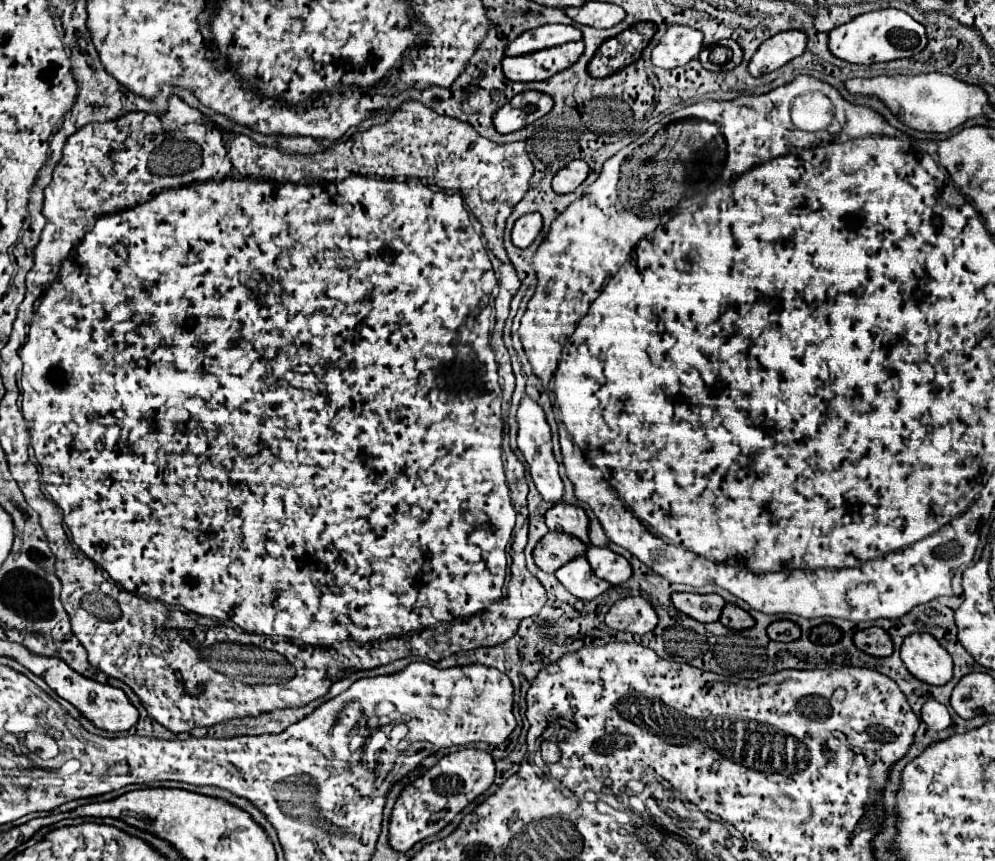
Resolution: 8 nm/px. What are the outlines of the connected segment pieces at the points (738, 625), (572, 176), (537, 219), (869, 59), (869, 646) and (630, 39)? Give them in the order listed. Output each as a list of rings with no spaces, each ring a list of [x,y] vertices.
[[[725,605],[723,613],[721,613],[721,623],[729,629],[749,629],[755,625],[755,619],[745,611],[741,609],[739,605]]]
[[[577,159],[571,161],[567,167],[563,167],[555,177],[553,177],[553,191],[555,193],[571,193],[575,191],[589,175],[589,167],[585,161]]]
[[[529,213],[519,217],[513,227],[513,245],[521,249],[529,247],[535,241],[535,237],[541,233],[541,229],[543,229],[543,221],[539,213]]]
[[[879,9],[857,15],[853,21],[835,27],[829,33],[829,51],[843,61],[861,63],[861,65],[913,57],[919,51],[923,51],[925,45],[927,45],[925,27],[899,9]]]
[[[869,627],[855,633],[855,645],[873,657],[889,657],[893,653],[891,637],[881,627]]]
[[[635,23],[627,31],[607,39],[595,53],[595,57],[589,61],[587,69],[591,77],[609,77],[633,61],[637,61],[643,53],[643,49],[649,45],[651,37],[655,35],[657,25],[655,23]]]

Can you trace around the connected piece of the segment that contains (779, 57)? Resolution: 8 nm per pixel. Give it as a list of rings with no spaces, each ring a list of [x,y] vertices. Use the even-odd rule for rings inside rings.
[[[783,31],[777,33],[773,39],[767,39],[757,53],[749,61],[749,73],[753,77],[761,77],[765,73],[771,73],[791,59],[805,53],[807,47],[807,35],[803,31]]]

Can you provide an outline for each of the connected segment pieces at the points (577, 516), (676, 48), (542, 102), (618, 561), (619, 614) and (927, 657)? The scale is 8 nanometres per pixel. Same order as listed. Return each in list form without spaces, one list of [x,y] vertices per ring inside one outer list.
[[[557,503],[545,513],[545,523],[551,531],[569,533],[573,537],[579,537],[583,543],[589,543],[589,517],[581,507]]]
[[[671,25],[661,37],[659,45],[653,49],[653,65],[661,69],[675,69],[687,65],[703,49],[703,35],[697,29]]]
[[[523,91],[493,115],[493,123],[499,133],[513,133],[545,117],[551,109],[553,99],[547,93]]]
[[[589,547],[589,551],[585,553],[587,561],[591,563],[593,573],[599,579],[609,581],[611,585],[621,585],[625,579],[631,577],[633,569],[629,565],[629,561],[609,549],[601,549],[601,547]]]
[[[625,597],[613,603],[605,617],[605,623],[615,631],[631,631],[637,635],[645,635],[655,629],[657,613],[643,597]]]
[[[913,633],[901,645],[901,659],[909,673],[931,685],[945,685],[953,677],[953,661],[935,637]]]

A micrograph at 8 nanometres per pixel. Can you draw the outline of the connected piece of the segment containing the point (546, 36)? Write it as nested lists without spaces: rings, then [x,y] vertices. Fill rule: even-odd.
[[[543,25],[537,29],[525,31],[515,41],[511,41],[505,49],[505,55],[527,55],[533,51],[557,47],[557,45],[579,41],[579,39],[581,39],[581,31],[573,25],[571,27],[569,25]]]

